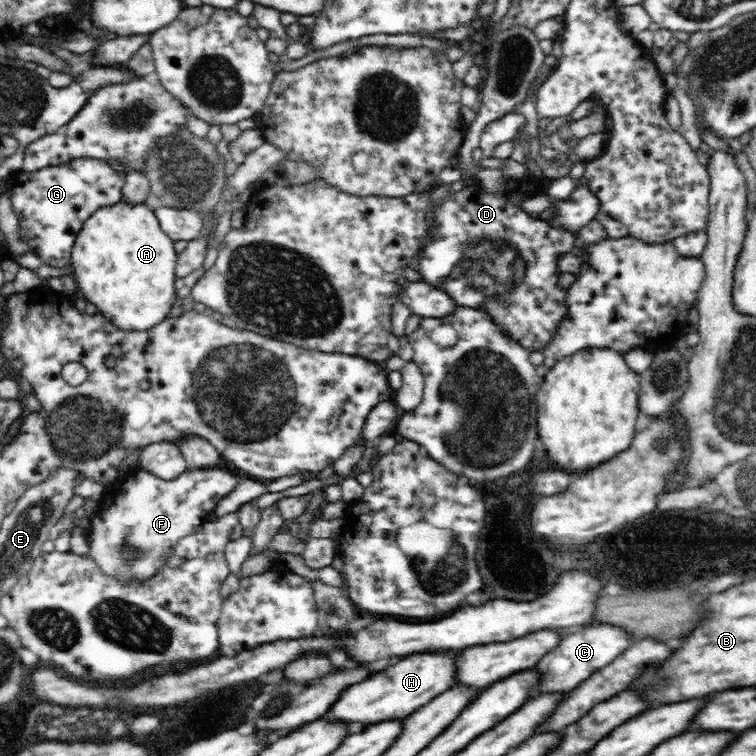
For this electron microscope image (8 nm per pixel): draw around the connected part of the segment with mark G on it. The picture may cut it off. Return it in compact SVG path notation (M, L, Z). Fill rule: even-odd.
M74 157L68 162L41 168L36 172L24 172L13 179L7 189L12 202L12 210L18 218L18 238L36 253L43 264L48 266L66 266L71 264L71 252L84 222L98 208L117 204L122 200L124 180L108 165L106 159L94 157Z

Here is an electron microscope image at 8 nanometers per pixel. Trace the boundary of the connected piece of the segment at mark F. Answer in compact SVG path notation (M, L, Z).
M230 467L187 468L174 480L164 480L146 469L132 469L106 486L103 498L96 503L96 512L92 510L87 528L90 552L86 555L104 574L122 582L150 579L180 539L213 519L216 504L234 492L241 479Z

